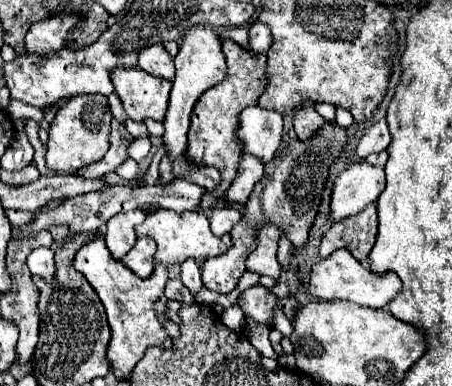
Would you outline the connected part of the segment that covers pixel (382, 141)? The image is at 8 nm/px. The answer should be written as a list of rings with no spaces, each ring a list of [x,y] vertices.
[[[385,121],[369,125],[367,131],[363,133],[361,141],[357,143],[353,163],[361,163],[361,161],[365,161],[367,155],[383,151],[389,145],[389,141],[391,141],[391,135],[389,135],[389,127],[387,127]]]

